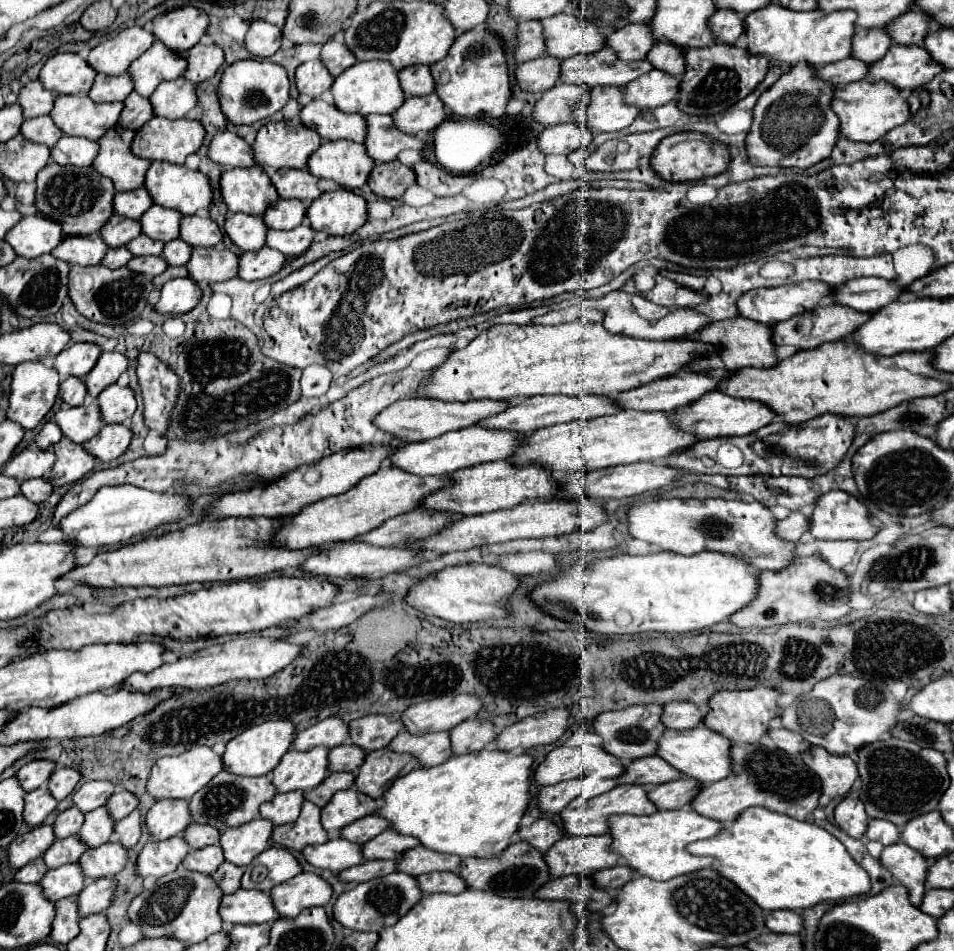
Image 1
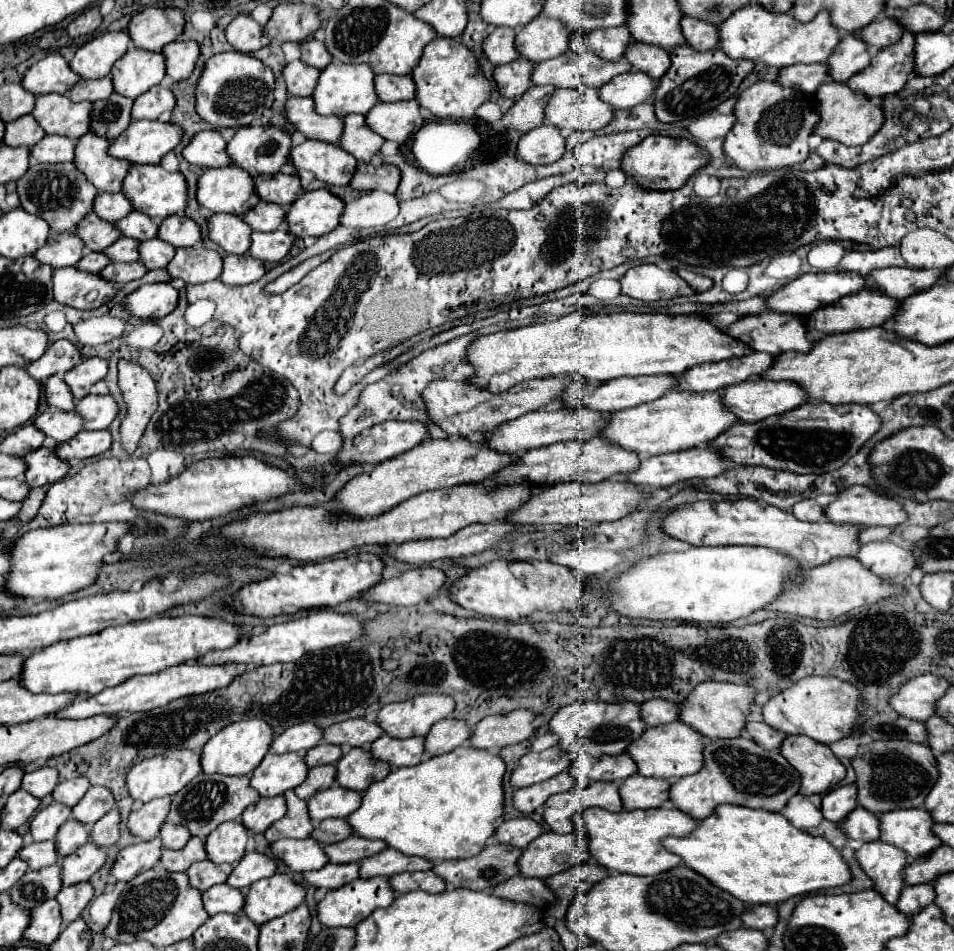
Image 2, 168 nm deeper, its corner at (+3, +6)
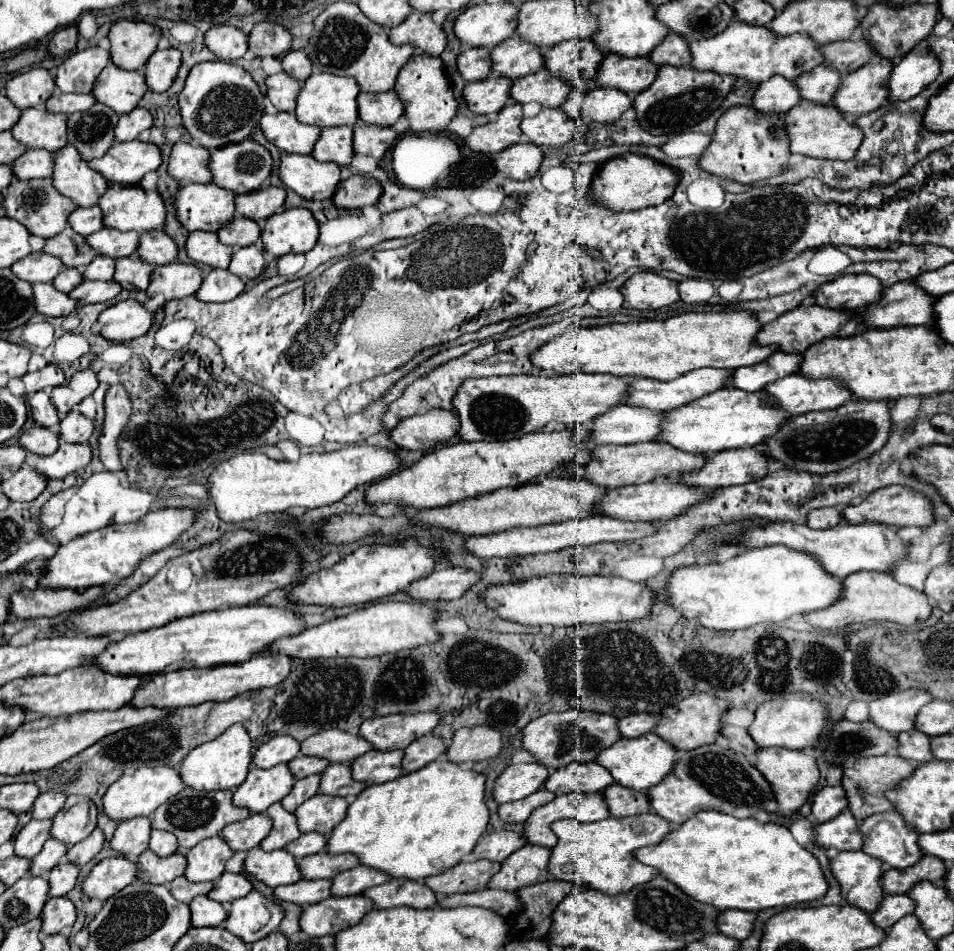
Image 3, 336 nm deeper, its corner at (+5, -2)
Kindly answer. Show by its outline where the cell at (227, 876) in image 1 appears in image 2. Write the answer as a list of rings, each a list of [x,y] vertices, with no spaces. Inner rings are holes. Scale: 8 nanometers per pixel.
[[[198,861],[194,863],[188,871],[188,877],[190,877],[190,885],[200,889],[200,891],[206,891],[210,889],[212,885],[218,885],[218,883],[226,883],[228,875],[232,873],[232,865],[228,863],[222,863],[222,865],[212,865],[212,861]]]

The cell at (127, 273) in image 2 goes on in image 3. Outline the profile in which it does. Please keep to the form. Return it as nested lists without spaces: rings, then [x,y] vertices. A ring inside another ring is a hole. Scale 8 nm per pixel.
[[[82,281],[76,289],[68,293],[68,297],[80,301],[82,305],[88,305],[88,303],[104,303],[116,297],[120,291],[122,287],[116,281]]]

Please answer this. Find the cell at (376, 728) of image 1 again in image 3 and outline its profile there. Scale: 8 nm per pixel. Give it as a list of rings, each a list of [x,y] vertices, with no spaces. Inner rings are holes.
[[[340,729],[320,731],[300,743],[300,755],[314,755],[328,759],[330,763],[350,765],[356,757],[370,751],[372,745],[358,735],[350,735]]]

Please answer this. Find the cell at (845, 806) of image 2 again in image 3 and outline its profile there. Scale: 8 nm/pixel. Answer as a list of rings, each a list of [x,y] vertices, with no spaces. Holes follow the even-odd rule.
[[[822,787],[812,797],[812,815],[824,823],[828,819],[834,819],[840,811],[844,811],[848,805],[846,793],[842,787]]]

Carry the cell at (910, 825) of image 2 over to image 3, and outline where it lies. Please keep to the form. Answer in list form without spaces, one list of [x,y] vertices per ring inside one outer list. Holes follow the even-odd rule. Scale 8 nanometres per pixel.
[[[896,811],[866,817],[860,821],[860,833],[864,835],[862,851],[888,867],[906,869],[922,857],[922,851],[916,845],[918,833],[908,829]]]

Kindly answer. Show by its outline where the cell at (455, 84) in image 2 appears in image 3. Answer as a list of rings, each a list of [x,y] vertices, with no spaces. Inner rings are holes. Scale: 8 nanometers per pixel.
[[[414,53],[410,61],[400,69],[394,91],[404,105],[404,117],[410,121],[410,131],[414,133],[440,133],[456,115],[458,101],[452,95],[442,61],[438,57]]]

